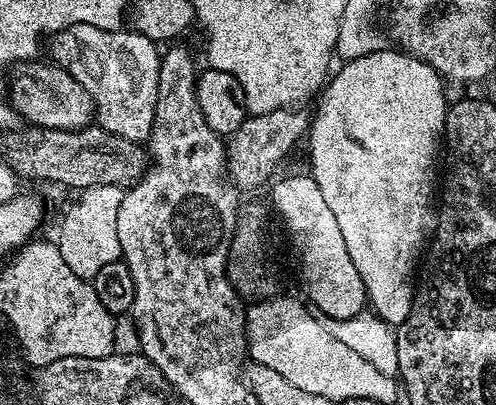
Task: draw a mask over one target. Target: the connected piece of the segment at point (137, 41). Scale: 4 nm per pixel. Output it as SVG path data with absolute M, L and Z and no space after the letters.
M75 24L69 26L66 30L59 30L56 34L48 39L49 50L53 53L52 61L56 65L62 66L67 73L75 80L79 80L79 84L83 84L83 88L87 88L90 97L93 98L93 109L95 111L96 125L101 126L107 132L111 132L115 136L123 136L123 140L131 140L142 144L148 143L149 134L153 131L153 121L155 120L155 100L157 99L157 73L161 67L162 51L159 49L158 43L147 40L147 36L137 33L132 28L122 28L119 30L104 30L98 26L91 24Z

